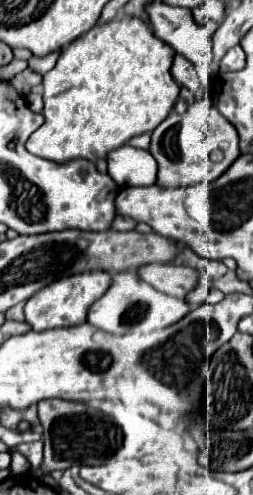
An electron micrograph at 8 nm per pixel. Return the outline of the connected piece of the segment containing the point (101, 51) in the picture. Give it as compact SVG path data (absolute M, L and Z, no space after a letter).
M117 16L105 24L95 24L89 32L79 36L69 46L61 48L57 64L43 76L43 116L45 122L29 140L27 150L35 156L55 162L87 158L97 162L111 150L123 146L129 138L155 130L171 112L179 96L179 84L171 76L173 50L159 40L153 30L137 16Z

